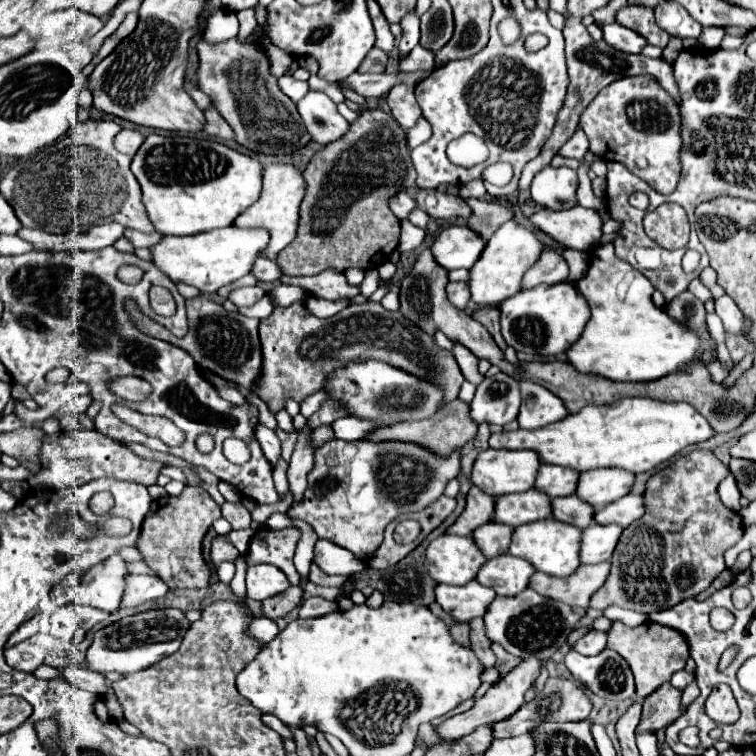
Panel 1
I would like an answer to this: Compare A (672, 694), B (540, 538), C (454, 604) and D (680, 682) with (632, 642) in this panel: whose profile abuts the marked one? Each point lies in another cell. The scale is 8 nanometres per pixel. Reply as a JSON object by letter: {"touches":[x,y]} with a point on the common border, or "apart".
{"A":{"touches":[655,690]},"B":"apart","C":"apart","D":{"touches":[675,673]}}

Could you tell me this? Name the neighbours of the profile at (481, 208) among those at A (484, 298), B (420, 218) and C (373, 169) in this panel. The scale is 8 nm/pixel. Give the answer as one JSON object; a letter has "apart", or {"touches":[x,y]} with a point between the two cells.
{"A":{"touches":[497,228]},"B":"apart","C":"apart"}

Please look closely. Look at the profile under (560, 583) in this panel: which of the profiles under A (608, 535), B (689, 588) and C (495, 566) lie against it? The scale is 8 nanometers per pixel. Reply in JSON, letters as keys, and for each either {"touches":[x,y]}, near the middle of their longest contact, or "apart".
{"A":{"touches":[594,563]},"B":{"touches":[602,584]},"C":{"touches":[530,578]}}

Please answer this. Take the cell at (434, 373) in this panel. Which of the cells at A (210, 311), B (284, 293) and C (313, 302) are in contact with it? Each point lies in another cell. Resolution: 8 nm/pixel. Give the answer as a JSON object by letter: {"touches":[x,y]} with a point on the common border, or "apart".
{"A":{"touches":[261,354]},"B":{"touches":[289,304]},"C":{"touches":[324,317]}}

